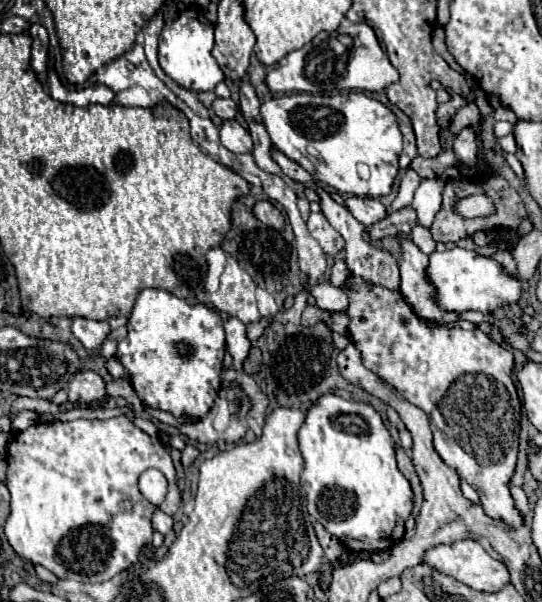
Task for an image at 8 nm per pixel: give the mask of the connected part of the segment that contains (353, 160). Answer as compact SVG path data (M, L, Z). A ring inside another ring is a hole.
M356 90L340 92L336 96L300 92L262 102L260 116L276 150L280 150L284 156L300 164L304 170L308 170L318 182L336 188L340 194L352 194L362 198L366 196L380 198L392 192L392 184L400 170L398 158L402 154L402 132L398 128L394 112L380 100L368 96L366 92L356 92ZM362 164L368 166L370 176L368 174L362 176L360 172Z

